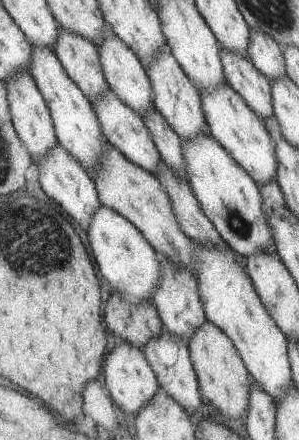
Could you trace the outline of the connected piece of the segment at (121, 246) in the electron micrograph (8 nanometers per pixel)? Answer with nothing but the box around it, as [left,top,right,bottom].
[87,205,162,305]

